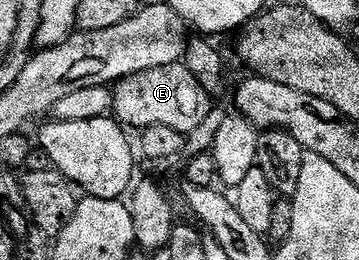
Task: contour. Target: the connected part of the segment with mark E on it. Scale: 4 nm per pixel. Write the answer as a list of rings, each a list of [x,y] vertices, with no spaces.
[[[179,63],[158,66],[158,70],[146,70],[142,74],[134,74],[119,81],[112,94],[112,112],[115,119],[129,129],[145,130],[150,127],[169,127],[171,130],[187,134],[193,132],[198,126],[202,126],[204,119],[214,111],[212,100],[213,97],[206,90],[202,90],[198,78],[194,78],[194,74],[190,74],[190,70],[184,67],[183,63]]]

